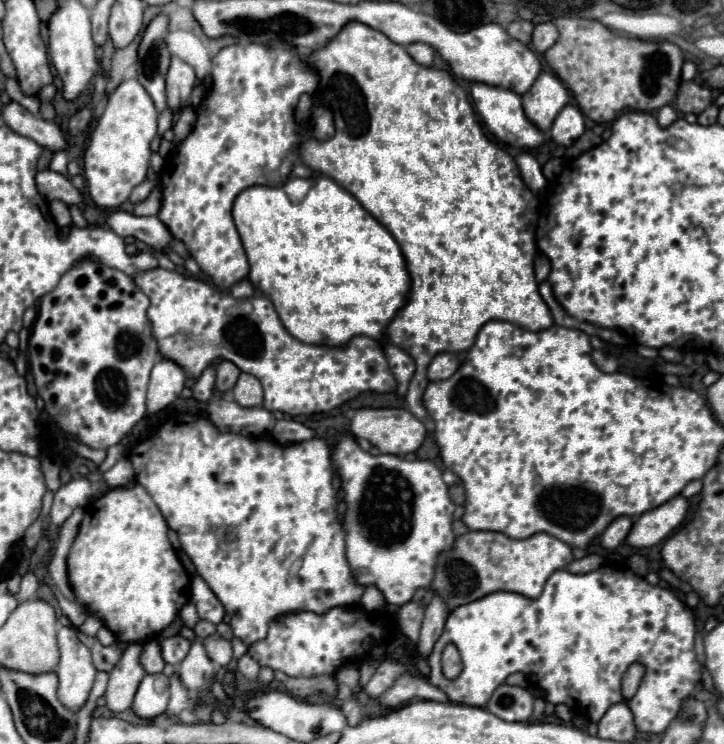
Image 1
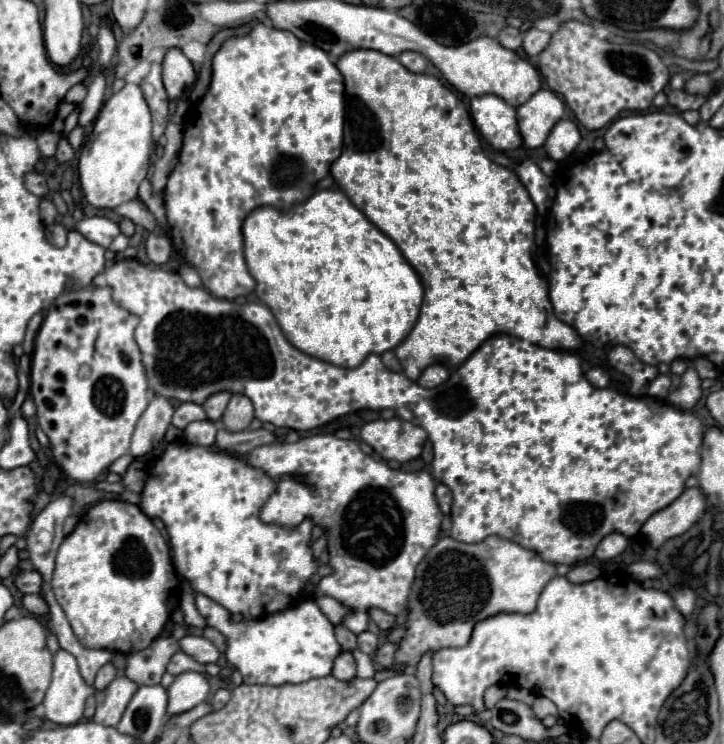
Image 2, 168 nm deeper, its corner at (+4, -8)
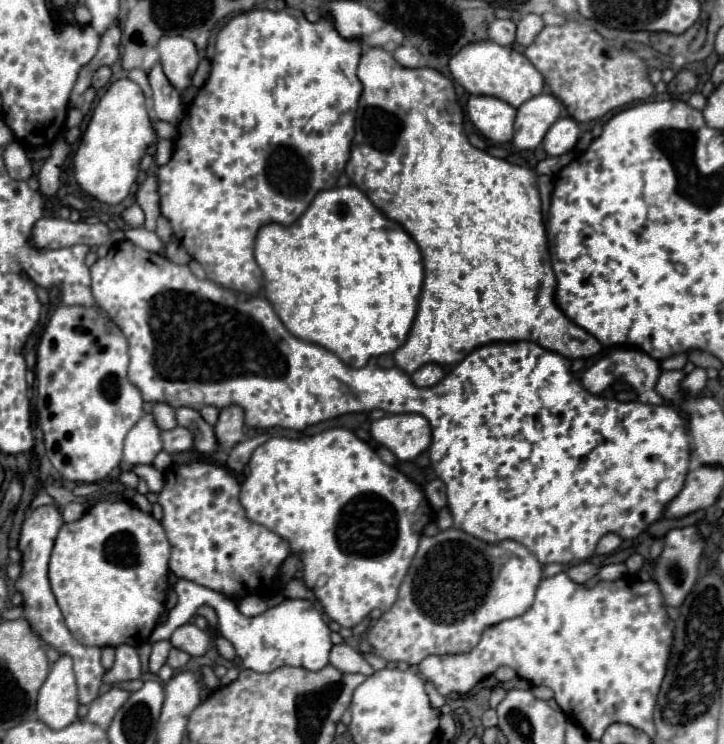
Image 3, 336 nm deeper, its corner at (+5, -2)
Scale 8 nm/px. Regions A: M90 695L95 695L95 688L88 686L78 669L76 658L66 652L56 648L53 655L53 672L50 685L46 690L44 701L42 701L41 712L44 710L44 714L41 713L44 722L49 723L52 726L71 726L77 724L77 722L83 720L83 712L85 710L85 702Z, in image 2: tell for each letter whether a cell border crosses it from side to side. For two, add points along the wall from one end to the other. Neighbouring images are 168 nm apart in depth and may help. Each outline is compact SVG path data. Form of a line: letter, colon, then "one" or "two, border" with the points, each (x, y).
A: one

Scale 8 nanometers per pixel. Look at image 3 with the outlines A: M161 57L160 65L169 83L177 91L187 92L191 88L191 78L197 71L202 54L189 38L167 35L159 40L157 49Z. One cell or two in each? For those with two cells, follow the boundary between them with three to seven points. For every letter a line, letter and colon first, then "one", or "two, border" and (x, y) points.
A: one

